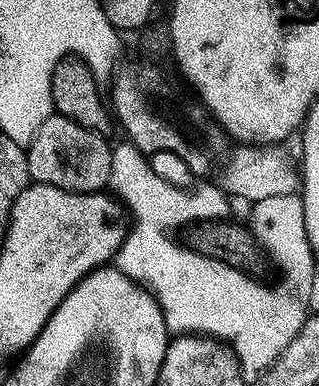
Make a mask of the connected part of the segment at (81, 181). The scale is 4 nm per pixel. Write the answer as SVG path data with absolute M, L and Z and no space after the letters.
M54 113L27 143L30 179L76 194L104 191L111 176L111 146L105 142L108 141L102 135L92 134L62 114Z

